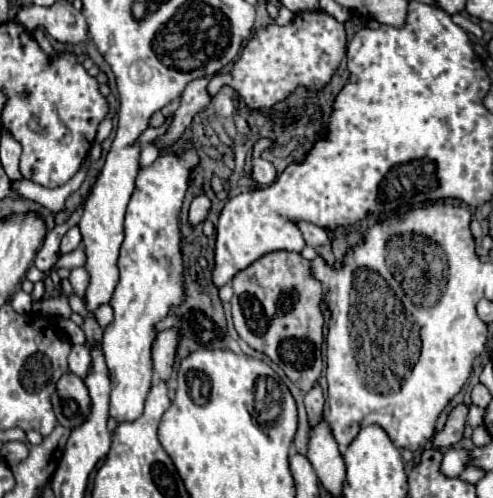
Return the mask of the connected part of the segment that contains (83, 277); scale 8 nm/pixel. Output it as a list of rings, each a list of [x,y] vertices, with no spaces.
[[[83,267],[71,269],[69,281],[71,281],[71,285],[73,285],[75,293],[77,293],[77,295],[83,299],[83,295],[85,295],[85,289],[87,289],[87,283],[89,283],[89,275],[87,275],[87,271],[85,271]]]

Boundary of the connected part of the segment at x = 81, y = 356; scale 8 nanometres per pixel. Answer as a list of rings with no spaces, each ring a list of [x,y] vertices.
[[[73,345],[69,353],[69,371],[73,371],[79,377],[85,377],[91,367],[91,355],[87,345]]]

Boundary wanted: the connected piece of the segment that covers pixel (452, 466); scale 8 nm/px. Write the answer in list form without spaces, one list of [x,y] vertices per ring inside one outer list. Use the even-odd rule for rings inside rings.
[[[447,449],[443,453],[443,463],[441,463],[441,473],[449,479],[459,477],[459,473],[465,469],[467,465],[467,451],[465,449]]]

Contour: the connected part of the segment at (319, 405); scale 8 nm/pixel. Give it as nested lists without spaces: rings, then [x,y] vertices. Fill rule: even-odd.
[[[315,385],[311,391],[307,391],[305,395],[305,407],[307,407],[307,415],[309,415],[309,423],[315,423],[315,419],[319,419],[319,415],[323,415],[323,393],[321,387]]]

